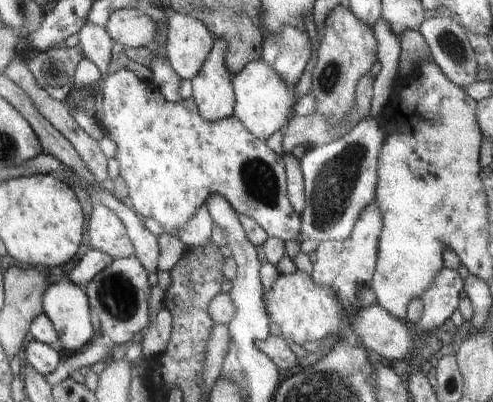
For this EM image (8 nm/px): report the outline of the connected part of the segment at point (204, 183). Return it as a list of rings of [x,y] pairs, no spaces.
[[[127,67],[115,69],[106,76],[103,83],[104,110],[106,115],[104,124],[106,127],[102,128],[105,128],[105,136],[111,138],[119,146],[119,152],[117,152],[116,158],[120,162],[121,176],[129,185],[131,200],[130,204],[138,213],[141,213],[146,218],[158,220],[160,223],[165,225],[166,233],[179,237],[179,232],[187,228],[189,220],[191,220],[191,218],[195,218],[196,214],[199,214],[199,207],[203,206],[203,203],[207,202],[207,199],[210,199],[211,195],[218,194],[227,198],[227,202],[230,202],[231,206],[234,206],[234,209],[237,212],[253,218],[253,220],[255,220],[255,222],[257,222],[257,224],[259,224],[259,226],[261,226],[261,228],[267,232],[269,237],[277,237],[283,239],[285,242],[287,242],[287,240],[296,239],[301,241],[301,219],[287,198],[286,170],[282,155],[279,155],[278,153],[275,153],[269,149],[269,146],[267,146],[265,141],[262,141],[254,134],[251,134],[251,131],[248,131],[243,122],[241,122],[235,115],[215,122],[208,121],[207,118],[203,118],[203,116],[200,114],[194,97],[185,99],[184,101],[178,103],[172,103],[165,96],[163,91],[160,89],[157,90],[157,88],[155,88],[151,82],[147,82],[145,79],[139,79],[139,76],[137,76],[133,70],[129,70]]]

